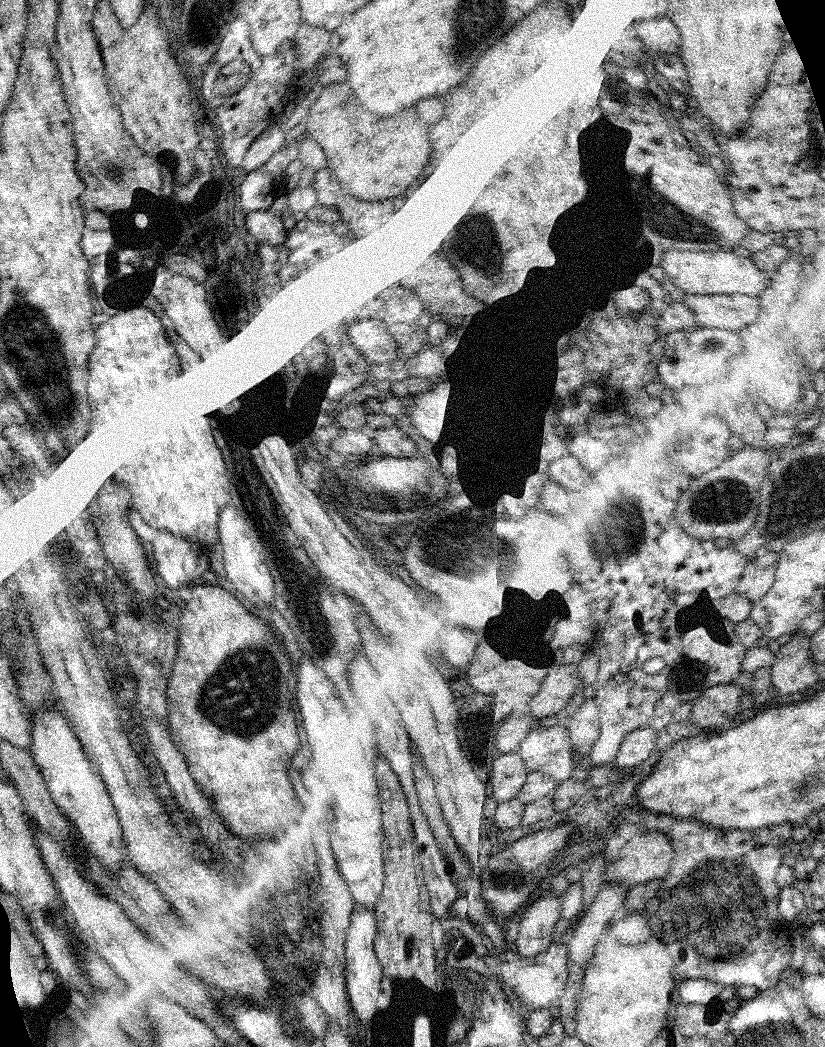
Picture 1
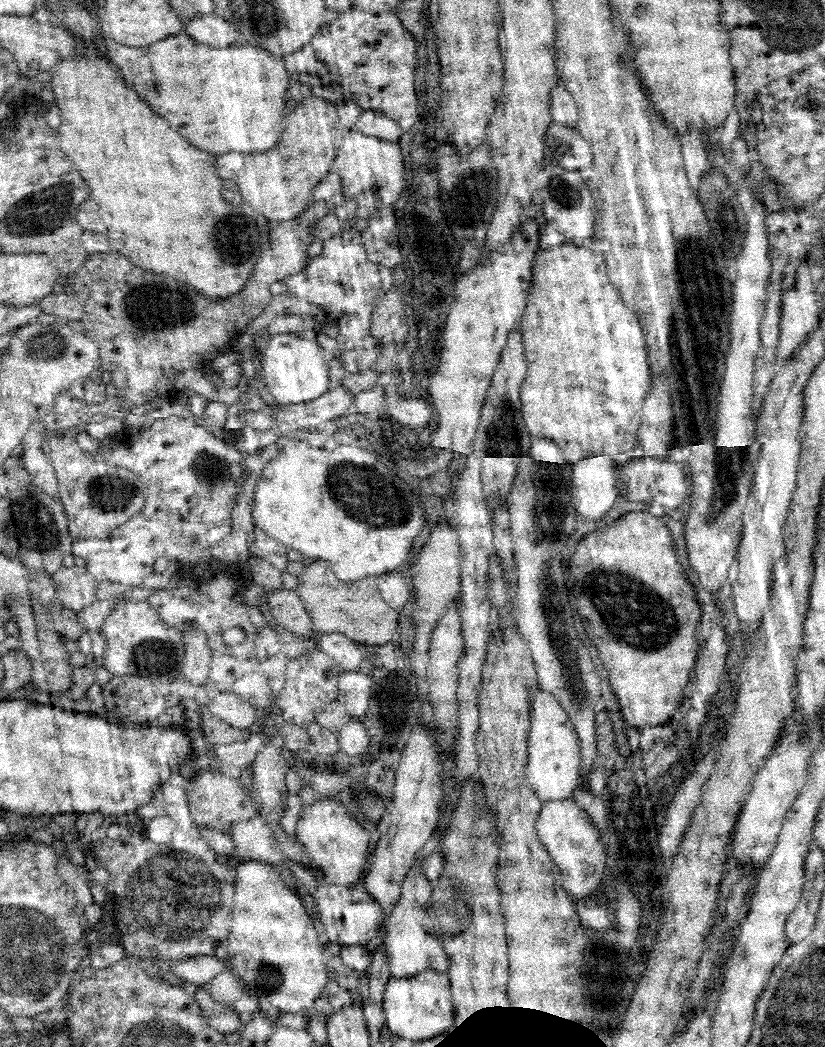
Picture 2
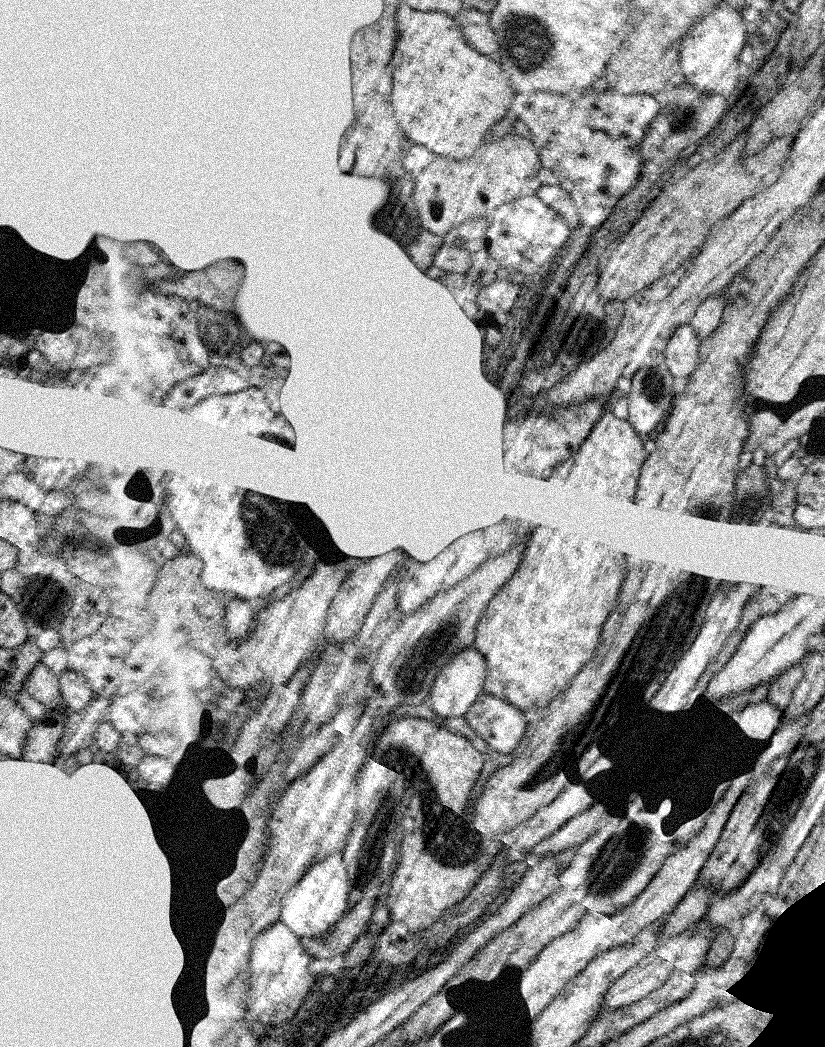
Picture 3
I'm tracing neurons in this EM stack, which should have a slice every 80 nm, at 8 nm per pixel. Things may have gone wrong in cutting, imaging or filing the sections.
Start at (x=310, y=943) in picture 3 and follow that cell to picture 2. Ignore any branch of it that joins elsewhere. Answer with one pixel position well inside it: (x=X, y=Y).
(x=604, y=762)

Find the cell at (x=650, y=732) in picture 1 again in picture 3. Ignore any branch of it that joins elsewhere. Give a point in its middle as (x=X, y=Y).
(x=77, y=694)

